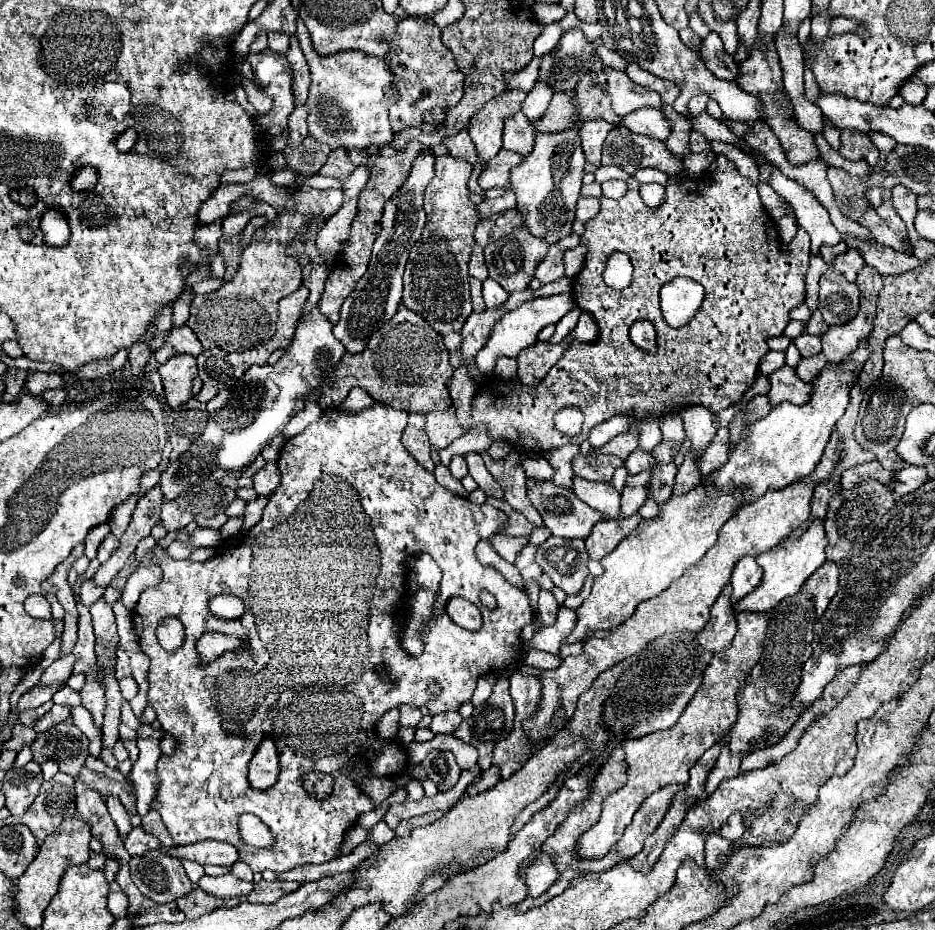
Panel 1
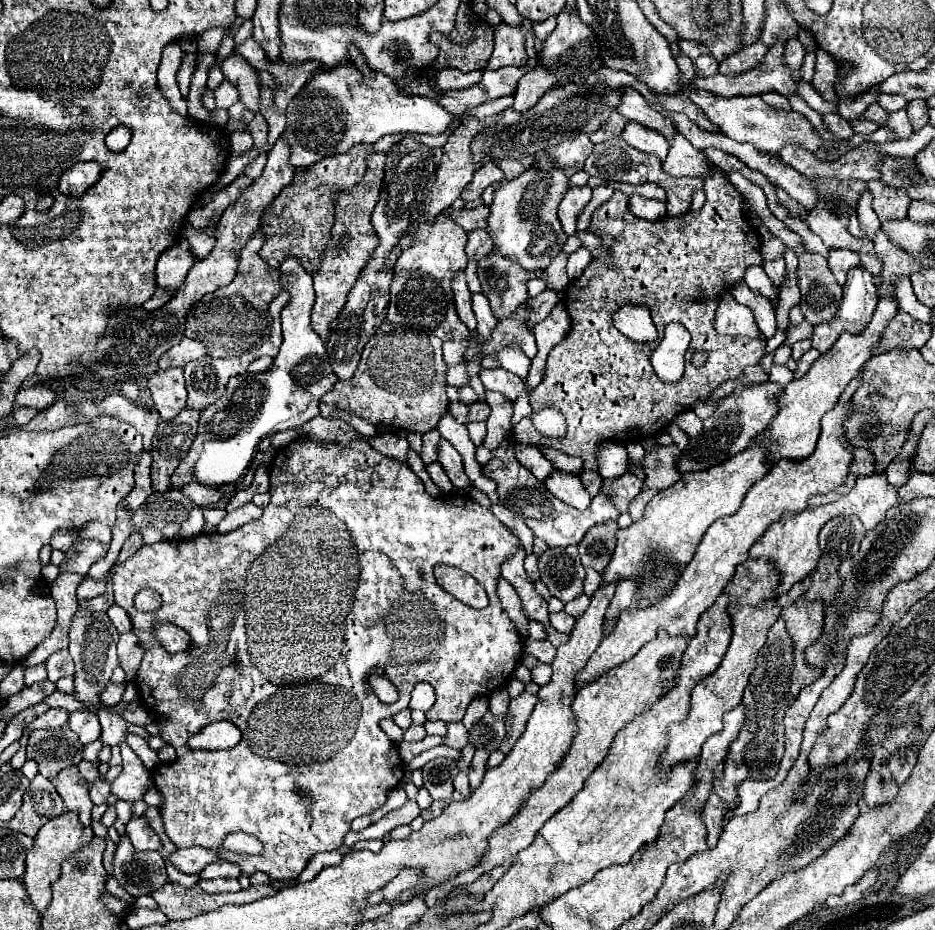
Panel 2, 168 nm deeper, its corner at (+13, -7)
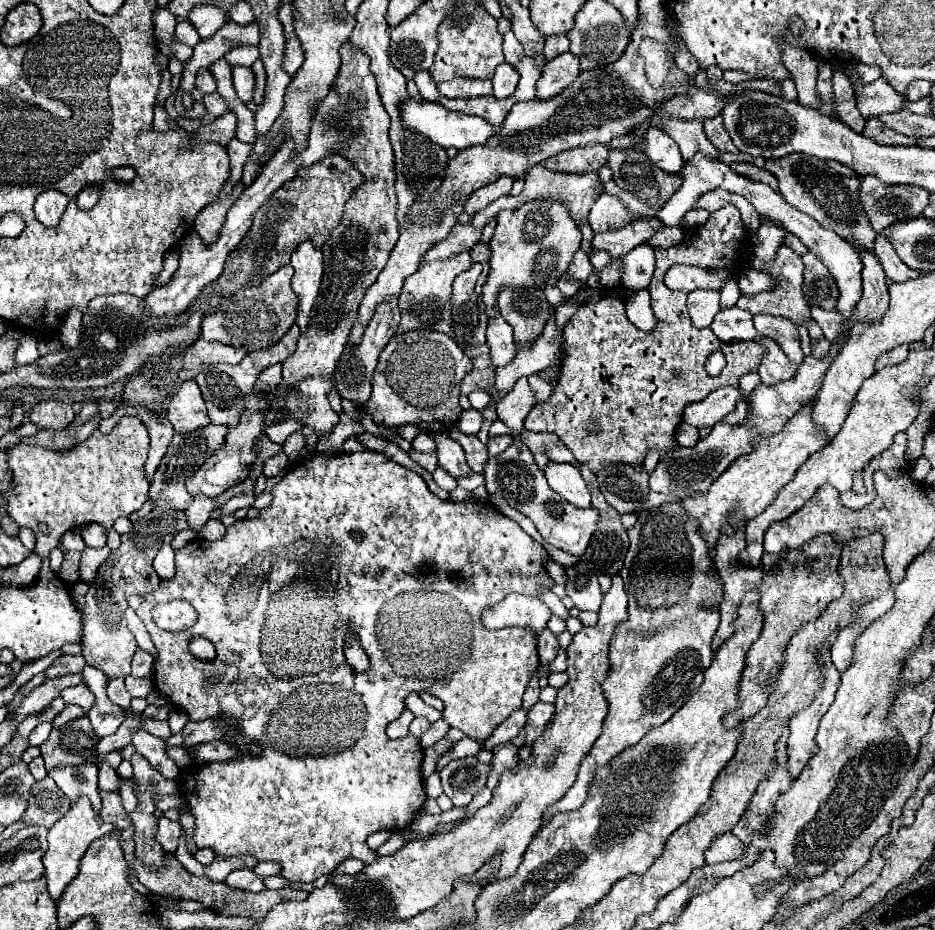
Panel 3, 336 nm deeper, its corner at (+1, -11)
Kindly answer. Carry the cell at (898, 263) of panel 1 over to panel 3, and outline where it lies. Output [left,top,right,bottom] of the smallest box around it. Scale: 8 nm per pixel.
[769,154,877,252]

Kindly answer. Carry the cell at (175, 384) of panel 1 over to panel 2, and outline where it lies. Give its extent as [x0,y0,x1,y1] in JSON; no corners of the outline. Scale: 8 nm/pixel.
[149,368,187,420]

